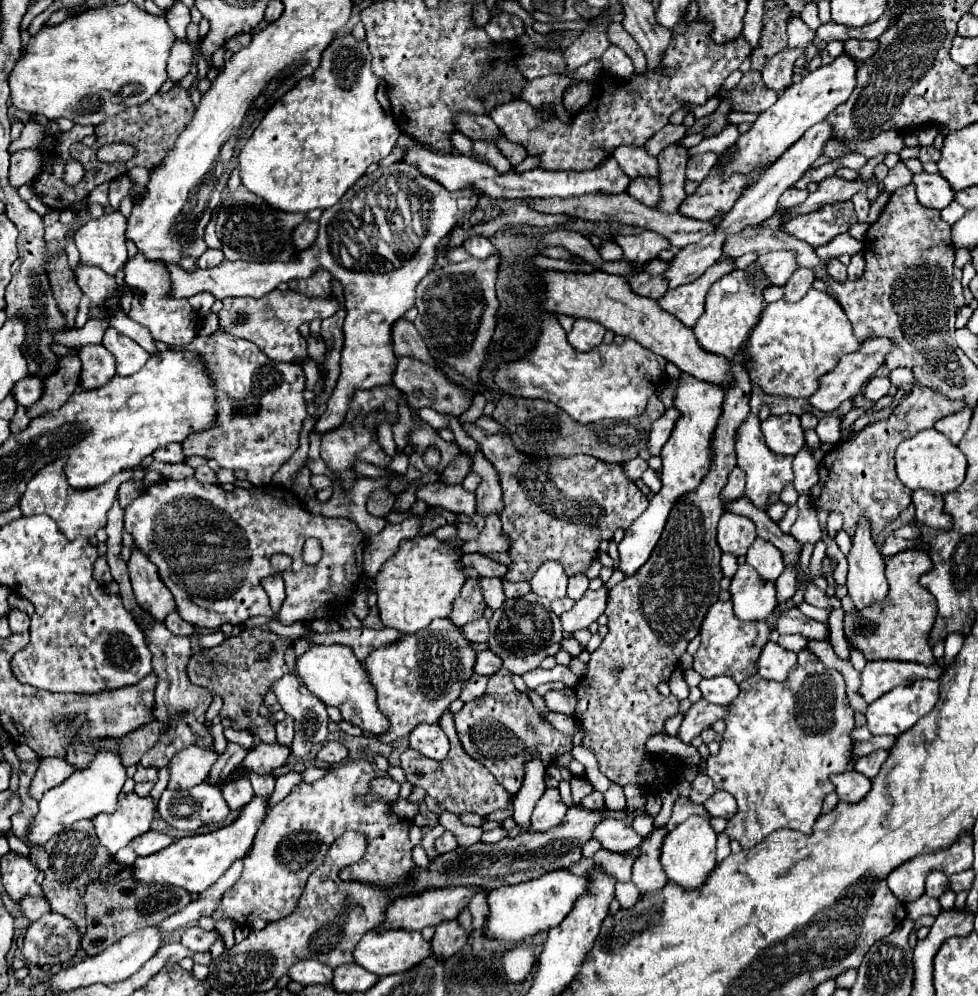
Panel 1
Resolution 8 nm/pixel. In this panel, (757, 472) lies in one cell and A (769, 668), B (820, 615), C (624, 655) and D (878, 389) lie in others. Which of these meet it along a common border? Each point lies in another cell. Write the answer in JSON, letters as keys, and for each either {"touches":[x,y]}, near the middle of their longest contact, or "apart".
{"A":"apart","B":"apart","C":{"touches":[736,437]},"D":"apart"}

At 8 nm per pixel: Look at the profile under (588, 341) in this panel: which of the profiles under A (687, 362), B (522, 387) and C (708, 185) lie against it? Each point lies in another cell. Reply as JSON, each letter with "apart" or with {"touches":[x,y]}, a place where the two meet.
{"A":{"touches":[593,321]},"B":{"touches":[580,349]},"C":"apart"}

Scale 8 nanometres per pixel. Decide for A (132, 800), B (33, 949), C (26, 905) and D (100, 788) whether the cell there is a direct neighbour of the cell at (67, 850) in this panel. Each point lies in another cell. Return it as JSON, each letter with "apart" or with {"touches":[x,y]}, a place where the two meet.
{"A":{"touches":[98,839]},"B":{"touches":[69,919]},"C":{"touches":[47,901]},"D":{"touches":[59,832]}}

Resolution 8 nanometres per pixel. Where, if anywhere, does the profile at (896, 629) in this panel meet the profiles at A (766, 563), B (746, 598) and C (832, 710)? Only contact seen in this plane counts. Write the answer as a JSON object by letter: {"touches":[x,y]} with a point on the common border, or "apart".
{"A":"apart","B":"apart","C":"apart"}

